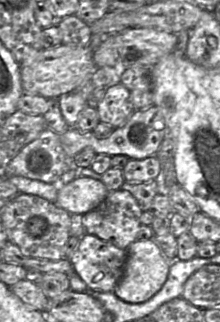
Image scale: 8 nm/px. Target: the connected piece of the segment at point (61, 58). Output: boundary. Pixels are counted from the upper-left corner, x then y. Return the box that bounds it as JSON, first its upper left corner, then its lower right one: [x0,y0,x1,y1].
[20,44,97,99]

